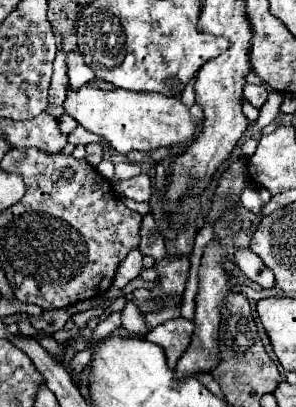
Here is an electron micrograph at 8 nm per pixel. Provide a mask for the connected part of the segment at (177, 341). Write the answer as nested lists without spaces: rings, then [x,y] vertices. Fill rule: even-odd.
[[[173,318],[173,320],[167,320],[161,326],[153,328],[145,338],[149,342],[161,346],[165,350],[167,364],[171,368],[175,368],[177,360],[183,356],[183,352],[187,350],[189,342],[191,342],[191,334],[193,334],[193,320]]]

